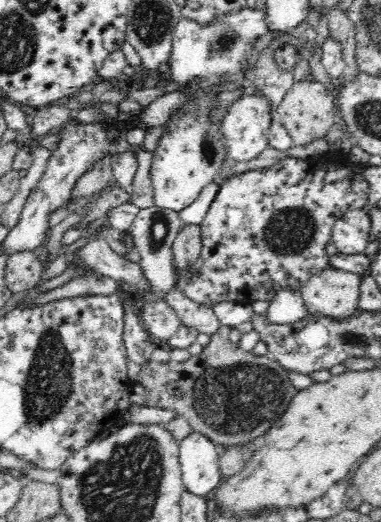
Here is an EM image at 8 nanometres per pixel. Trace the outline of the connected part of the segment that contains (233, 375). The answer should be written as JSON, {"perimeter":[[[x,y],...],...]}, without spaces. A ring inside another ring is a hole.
{"perimeter":[[[219,330],[200,354],[183,362],[150,360],[139,365],[136,378],[137,386],[146,390],[140,406],[174,409],[188,420],[192,431],[204,434],[217,445],[262,439],[297,393],[286,368],[278,361],[243,351],[238,343],[230,342],[228,333]]]}

